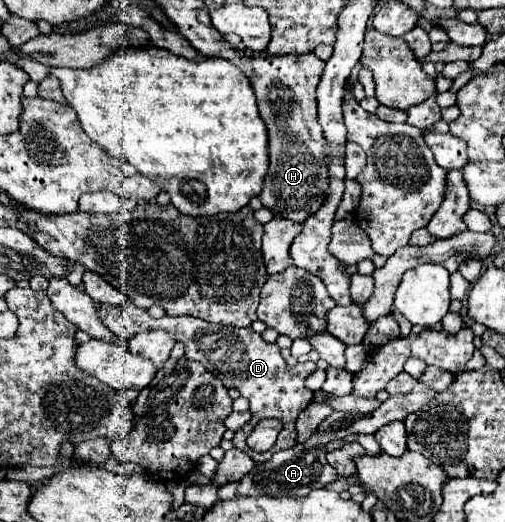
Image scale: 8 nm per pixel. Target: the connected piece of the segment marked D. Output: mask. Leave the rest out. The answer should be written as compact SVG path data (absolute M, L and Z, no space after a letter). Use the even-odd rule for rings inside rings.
M128 303L128 307L124 307L120 311L118 319L116 319L116 307L112 307L112 305L104 307L102 319L114 335L118 335L126 341L130 341L138 333L152 331L152 329L164 329L164 331L176 333L176 341L184 343L184 351L186 351L188 359L202 363L206 369L210 369L210 373L214 373L218 379L222 379L230 389L232 387L238 389L240 395L250 401L252 419L236 431L236 437L232 439L232 443L234 443L234 447L242 449L244 453L250 453L250 457L256 463L268 461L274 453L278 453L282 449L290 449L290 447L296 445L294 423L296 423L298 415L308 407L310 397L312 397L312 391L304 387L304 379L316 369L316 363L306 361L306 363L298 363L294 367L286 365L286 361L280 355L280 347L276 343L272 343L272 345L266 343L260 337L260 333L256 333L252 327L246 327L246 329L216 327L214 331L208 331L208 323L204 327L204 321L200 321L200 319L194 319L194 317L154 319L154 317L148 315L146 309L138 309L132 303ZM262 419L280 419L284 423L284 435L276 439L272 449L268 449L264 453L258 453L258 451L248 447L246 439Z

